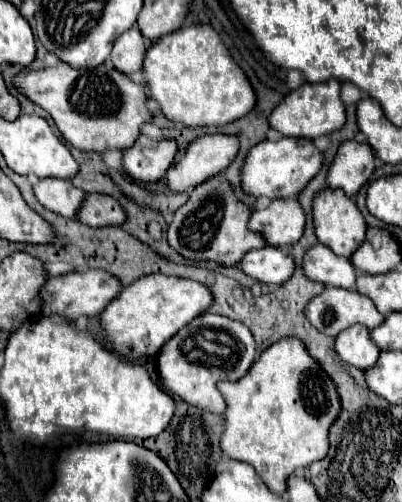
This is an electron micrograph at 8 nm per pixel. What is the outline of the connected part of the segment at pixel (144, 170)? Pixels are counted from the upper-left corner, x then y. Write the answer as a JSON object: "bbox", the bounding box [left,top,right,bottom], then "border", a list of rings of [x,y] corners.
{"bbox":[123,135,175,181],"border":[[[141,135],[133,147],[123,155],[125,173],[139,181],[157,181],[167,173],[167,167],[175,161],[175,139],[151,139]]]}

